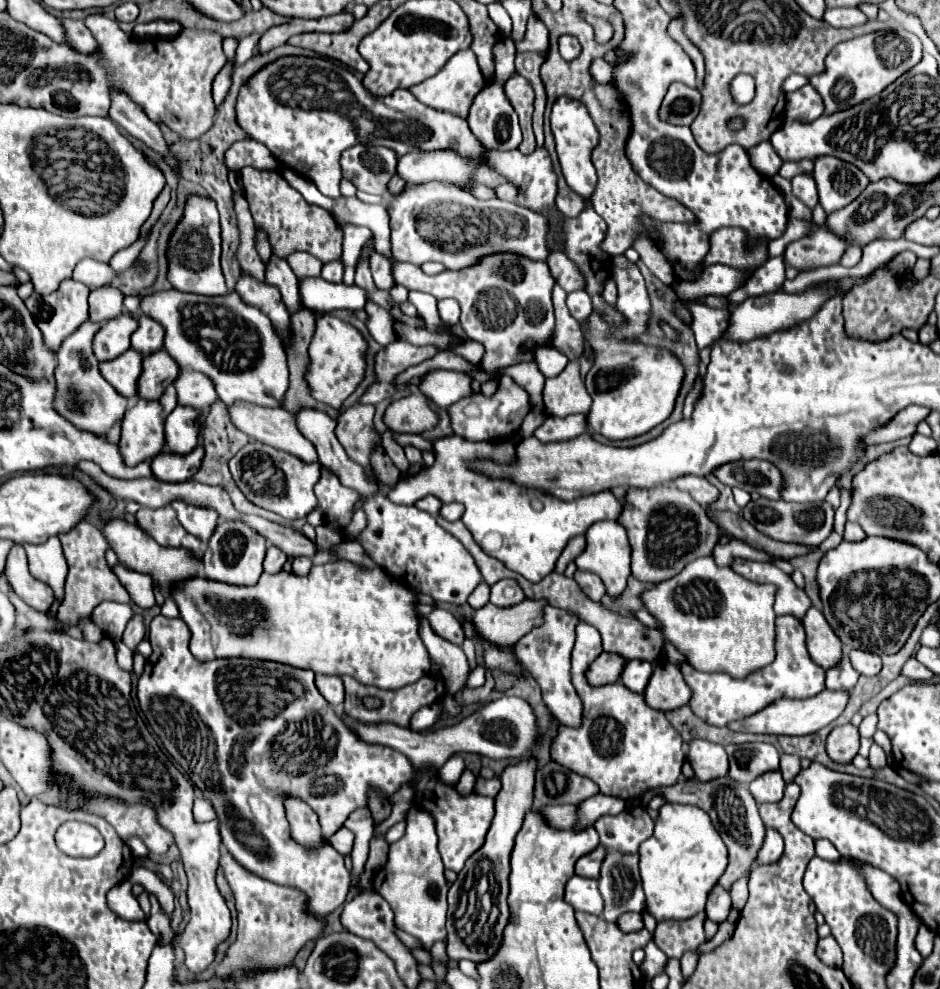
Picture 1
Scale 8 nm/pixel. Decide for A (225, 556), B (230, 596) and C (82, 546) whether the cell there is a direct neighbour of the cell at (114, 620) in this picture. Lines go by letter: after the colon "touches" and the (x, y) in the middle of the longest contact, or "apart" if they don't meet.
A: apart
B: apart
C: touches (107, 600)

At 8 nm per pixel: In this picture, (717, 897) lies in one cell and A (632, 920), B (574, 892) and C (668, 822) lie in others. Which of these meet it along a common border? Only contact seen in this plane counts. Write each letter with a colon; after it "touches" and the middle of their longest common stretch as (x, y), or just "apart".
A: apart
B: apart
C: touches (707, 896)

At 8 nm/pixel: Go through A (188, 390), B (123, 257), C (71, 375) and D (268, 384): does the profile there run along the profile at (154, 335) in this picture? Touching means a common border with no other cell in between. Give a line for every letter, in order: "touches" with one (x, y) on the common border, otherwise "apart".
A: apart
B: apart
C: apart
D: touches (157, 323)

